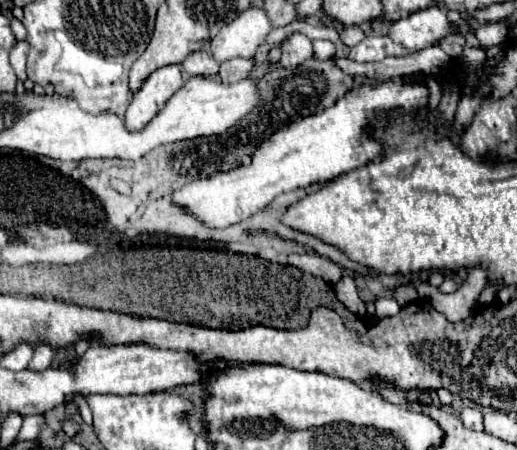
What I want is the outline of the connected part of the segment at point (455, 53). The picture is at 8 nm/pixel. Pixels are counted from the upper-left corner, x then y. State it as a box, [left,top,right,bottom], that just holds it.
[440,33,466,59]

